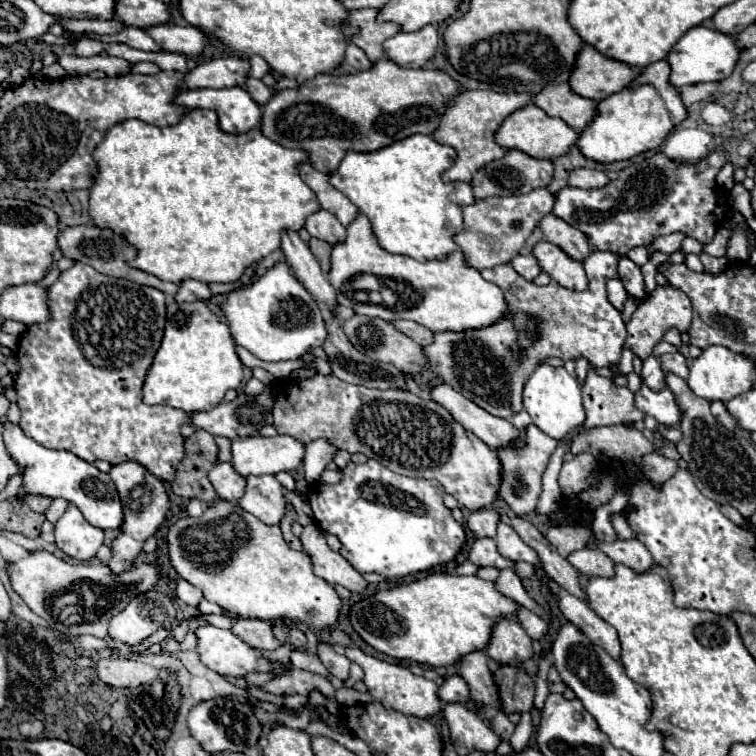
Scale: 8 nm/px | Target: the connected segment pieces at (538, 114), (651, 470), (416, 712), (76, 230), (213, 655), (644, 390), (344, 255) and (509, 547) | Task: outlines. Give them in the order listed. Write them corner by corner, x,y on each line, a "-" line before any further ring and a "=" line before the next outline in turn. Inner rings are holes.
529,104
505,118
501,128
497,130
495,140
499,146
507,150
515,148
533,158
553,158
553,156
565,156
565,152
569,152
577,144
577,136
579,132
569,128
567,122
563,122
561,118
551,118
539,106
=
651,452
647,456
643,456
643,470
645,470
645,478
659,486
663,484
665,480
669,480
669,476
673,476
677,472
677,462
675,460
669,460
657,452
=
347,648
345,656
351,660
351,662
357,662
363,672
365,672
365,686
369,690
369,694
381,702
385,708
391,708
391,710
397,710
405,716
417,716
417,718
431,718
435,714
441,712
441,700
437,696
437,690
439,686
423,676
415,676
409,668
405,666
399,666
399,664
391,664
391,662
385,662
385,660
377,660
373,656
367,656
363,654
359,648
=
85,224
85,226
73,226
73,228
65,228
59,234
59,248
67,258
73,258
77,262
89,264
93,266
97,272
107,274
107,276
115,276
115,278
125,278
137,284
145,284
145,286
153,286
157,290
161,290
167,296
177,294
179,284
171,284
171,282
163,282
153,274
147,274
143,270
135,270
129,266
129,262
137,256
137,250
119,234
115,234
111,228
97,228
93,224
=
203,626
197,630
199,636
199,656
201,662
205,666
209,666
211,670
215,670
221,676
233,676
233,678
245,678
249,672
271,672
275,676
283,676
291,670
291,664
281,664
281,662
271,662
269,658
265,658
263,650
243,642
241,638
237,638
231,630
221,630
215,626
=
641,384
641,388
635,392
635,404
643,414
653,416
659,424
665,424
665,426
679,424
681,410
669,388
663,388
661,392
653,392
645,384
=
359,214
349,226
347,226
347,240
343,244
335,244
333,246
333,254
331,254
331,272
327,274
329,280
331,280
331,286
335,288
337,292
337,300
343,304
343,306
351,306
357,314
365,314
365,316
379,316
383,320
413,320
433,332
465,332
465,330
477,330
477,328
485,328
489,324
497,324
497,320
503,320
507,314
509,314
509,306
507,306
507,300
501,292
499,286
495,286
493,282
487,282
479,270
471,268
467,264
467,256
463,252
453,252
449,254
447,260
435,260
435,262
429,262
429,264
421,264
417,260
413,260
411,256
401,256
401,254
391,254
391,252
385,252
379,244
377,244
377,238
373,236
373,226
369,224
369,218
365,214
-
359,274
375,274
379,278
401,278
401,280
407,280
413,284
415,290
421,292
421,300
409,308
409,310
403,310
403,312
395,312
395,310
389,310
385,306
375,306
371,303
359,303
353,302
351,298
351,292
347,288
347,284
351,282
351,278
359,276
=
501,522
497,526
497,548
503,556
519,562
519,560
525,560
529,564
535,564
537,566
537,576
543,576
543,568
541,568
541,562
537,558
537,552
533,552
533,548
529,548
521,536
505,522

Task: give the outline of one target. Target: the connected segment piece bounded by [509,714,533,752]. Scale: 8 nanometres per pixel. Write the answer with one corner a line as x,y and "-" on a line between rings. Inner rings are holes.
521,714
521,722
517,724
513,736
511,736
511,744
515,748
515,752
521,752
525,746
527,746
527,740
533,732
533,726
531,726
531,714

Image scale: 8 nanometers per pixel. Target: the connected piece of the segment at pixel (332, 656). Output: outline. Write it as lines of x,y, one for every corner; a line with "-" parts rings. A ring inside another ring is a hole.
321,642
319,644
319,650
317,650
317,656
321,658
321,662
325,664
325,668
339,680
347,680
349,678
349,664
345,656
341,654
335,654
333,648
327,644
327,642

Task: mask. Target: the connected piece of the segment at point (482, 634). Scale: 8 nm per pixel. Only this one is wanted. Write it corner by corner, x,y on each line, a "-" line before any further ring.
429,574
405,586
381,590
351,608
351,624
375,650
425,666
451,666
463,656
485,650
493,626
501,618
513,618
519,604
503,596
493,582
479,576

